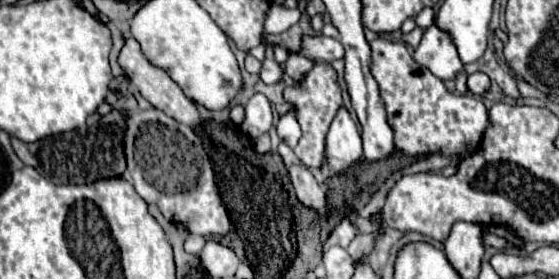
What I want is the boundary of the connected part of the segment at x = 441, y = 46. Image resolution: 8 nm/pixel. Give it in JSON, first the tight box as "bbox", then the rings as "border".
{"bbox":[414,25,464,81],"border":[[[434,25],[426,29],[414,53],[414,59],[442,81],[454,79],[464,69],[464,63],[460,61],[456,47],[452,47],[452,39],[448,39],[448,35],[444,35],[444,31],[440,31]]]}

